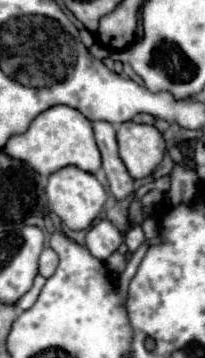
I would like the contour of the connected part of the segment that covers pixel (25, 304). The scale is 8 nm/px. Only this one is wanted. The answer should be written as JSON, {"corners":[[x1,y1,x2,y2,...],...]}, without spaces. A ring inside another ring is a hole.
{"corners":[[36,276,36,280,34,280,34,286,18,300,18,308,20,310,28,310,28,308,32,308,34,306,34,302,36,302,36,298,38,298,38,294,40,294,40,290,42,290,42,286,44,286,44,282,46,282,46,278,44,276]]}

